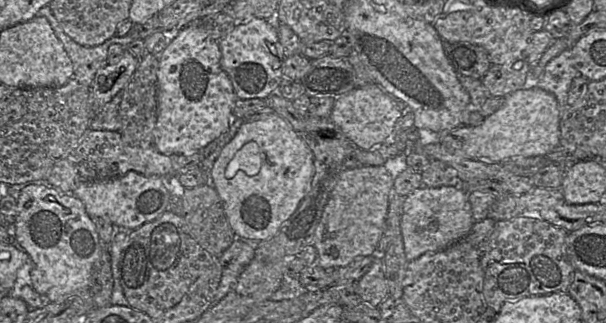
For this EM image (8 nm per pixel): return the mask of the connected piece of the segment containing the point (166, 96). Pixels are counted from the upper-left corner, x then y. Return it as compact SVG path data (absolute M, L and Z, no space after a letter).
M189 24L172 34L159 55L157 122L153 146L165 155L192 155L228 131L237 100L231 80L221 67L221 50L200 25Z

